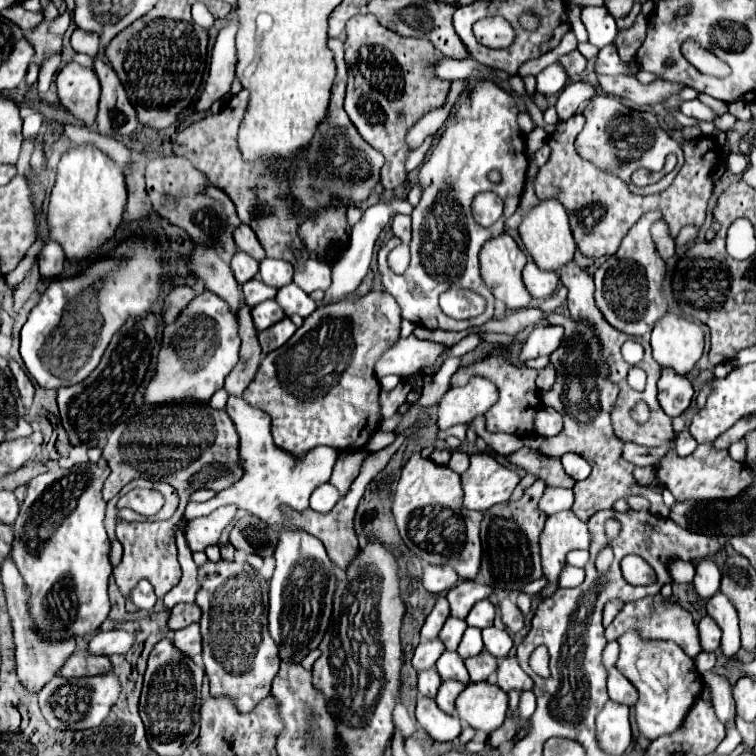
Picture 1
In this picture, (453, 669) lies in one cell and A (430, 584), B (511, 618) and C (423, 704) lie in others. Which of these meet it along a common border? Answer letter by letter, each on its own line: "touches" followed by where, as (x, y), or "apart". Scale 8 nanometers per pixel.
A: apart
B: apart
C: apart

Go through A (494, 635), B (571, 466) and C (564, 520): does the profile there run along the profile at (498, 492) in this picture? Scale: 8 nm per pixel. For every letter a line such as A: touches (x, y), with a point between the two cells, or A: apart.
A: apart
B: apart
C: apart

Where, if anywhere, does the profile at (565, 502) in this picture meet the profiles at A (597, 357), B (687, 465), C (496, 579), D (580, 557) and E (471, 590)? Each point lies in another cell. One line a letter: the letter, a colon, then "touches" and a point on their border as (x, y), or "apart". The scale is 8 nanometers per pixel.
A: touches (574, 498)
B: apart
C: touches (539, 502)
D: apart
E: apart

